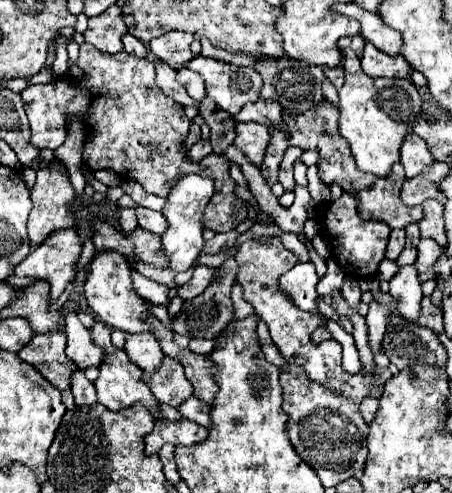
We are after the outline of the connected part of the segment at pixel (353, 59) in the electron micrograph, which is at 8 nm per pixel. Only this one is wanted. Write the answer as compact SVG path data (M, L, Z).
M342 51L342 55L344 55L342 65L346 73L346 83L338 91L340 135L348 139L356 165L362 171L374 173L376 177L388 177L392 165L398 163L400 159L400 147L404 137L412 133L412 127L416 125L416 119L422 111L422 97L408 77L372 79L362 71L360 59L354 55L354 51Z

